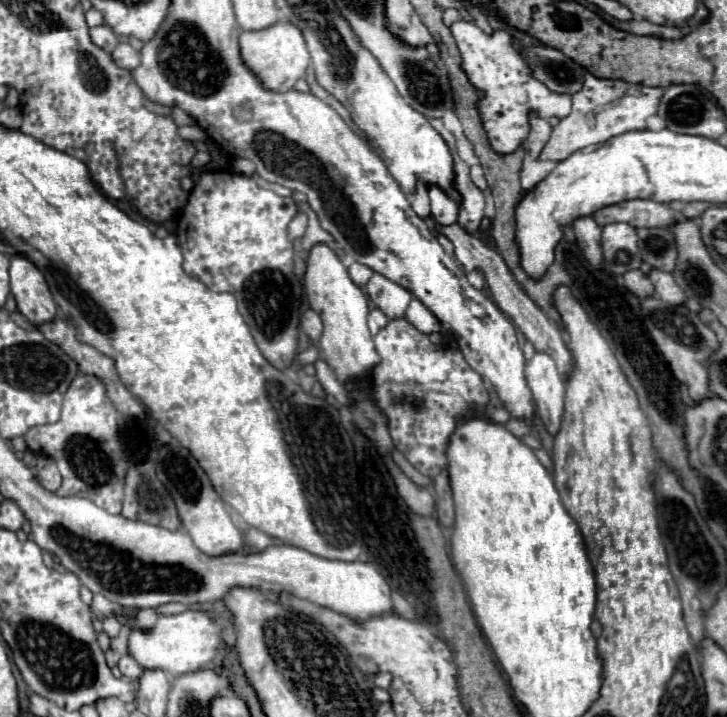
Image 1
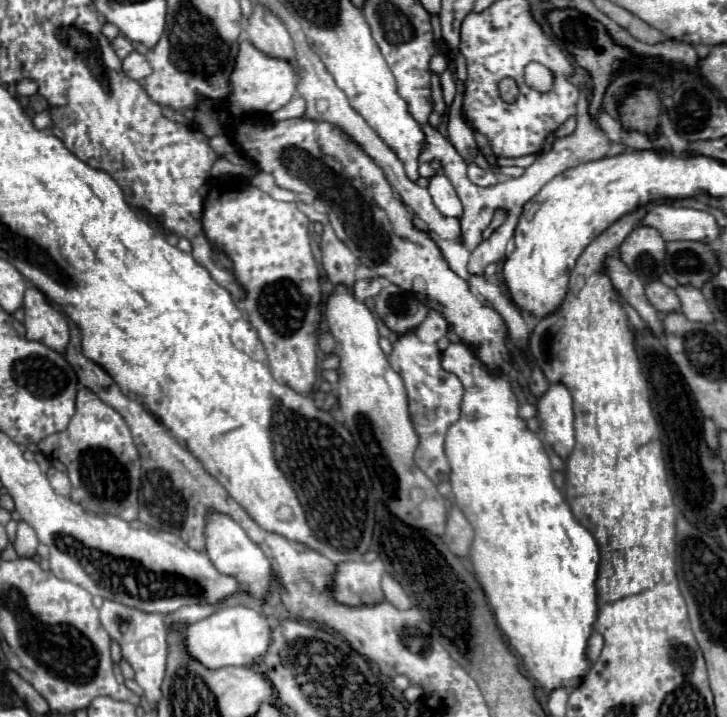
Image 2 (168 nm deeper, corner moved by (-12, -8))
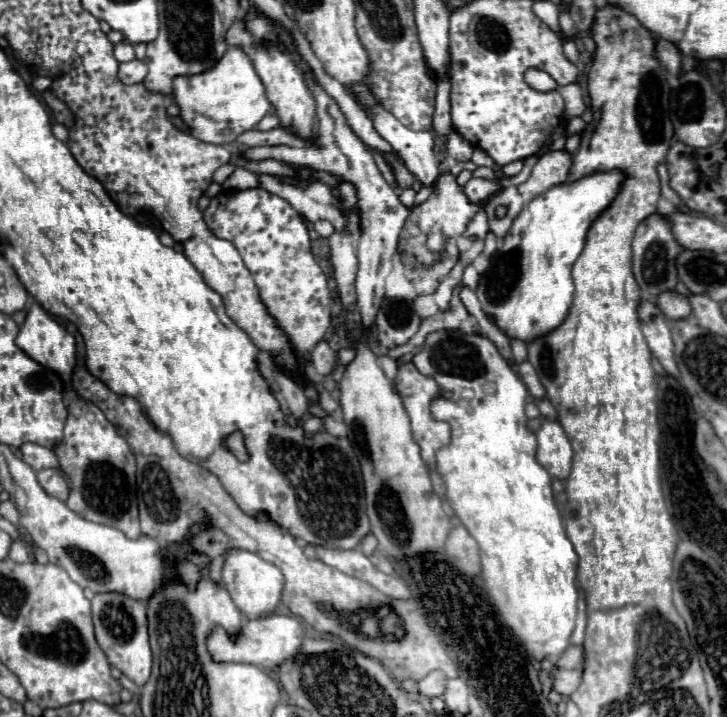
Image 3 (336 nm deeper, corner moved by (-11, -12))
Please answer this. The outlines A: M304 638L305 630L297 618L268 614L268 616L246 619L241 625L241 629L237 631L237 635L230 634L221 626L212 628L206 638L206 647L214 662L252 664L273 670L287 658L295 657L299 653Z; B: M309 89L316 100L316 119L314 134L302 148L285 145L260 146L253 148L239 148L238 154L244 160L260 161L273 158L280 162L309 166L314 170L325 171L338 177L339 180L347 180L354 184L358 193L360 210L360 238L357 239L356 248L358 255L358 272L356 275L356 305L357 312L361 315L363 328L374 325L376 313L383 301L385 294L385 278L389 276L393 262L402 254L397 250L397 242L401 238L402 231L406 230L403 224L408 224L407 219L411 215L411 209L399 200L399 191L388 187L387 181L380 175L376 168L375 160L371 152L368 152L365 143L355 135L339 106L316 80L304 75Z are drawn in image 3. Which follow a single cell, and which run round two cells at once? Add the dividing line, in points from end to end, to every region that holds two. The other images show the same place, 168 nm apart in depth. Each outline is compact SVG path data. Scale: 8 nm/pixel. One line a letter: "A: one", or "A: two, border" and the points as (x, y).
A: one
B: one

